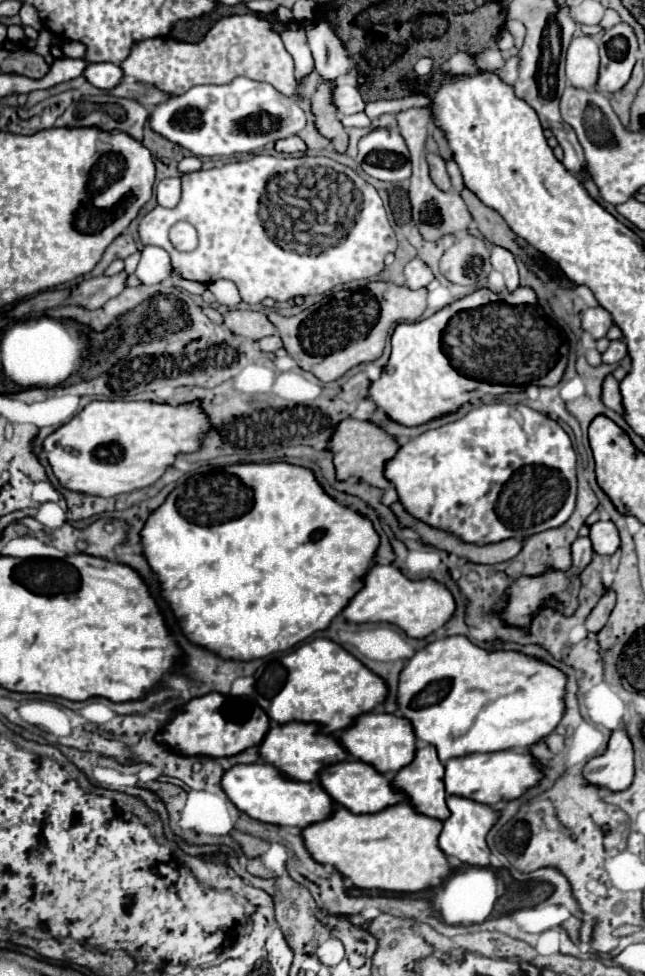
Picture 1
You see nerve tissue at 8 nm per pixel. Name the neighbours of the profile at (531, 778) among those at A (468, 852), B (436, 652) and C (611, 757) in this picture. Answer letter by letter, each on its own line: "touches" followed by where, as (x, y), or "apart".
A: touches (472, 800)
B: touches (485, 753)
C: apart

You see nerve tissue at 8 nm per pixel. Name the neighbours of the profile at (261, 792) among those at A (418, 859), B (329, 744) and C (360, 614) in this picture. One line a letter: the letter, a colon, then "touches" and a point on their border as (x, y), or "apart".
A: touches (321, 821)
B: touches (285, 775)
C: apart

